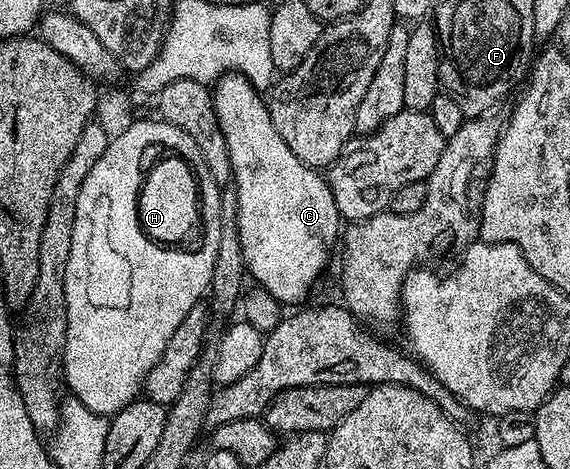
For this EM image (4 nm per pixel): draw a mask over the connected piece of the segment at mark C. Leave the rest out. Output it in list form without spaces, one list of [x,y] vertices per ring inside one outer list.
[[[228,72],[216,81],[211,93],[214,110],[218,114],[218,126],[222,126],[222,134],[226,138],[226,150],[230,150],[230,175],[236,179],[234,181],[234,187],[238,194],[238,218],[236,221],[238,222],[240,241],[242,242],[242,258],[247,275],[251,279],[253,276],[260,283],[257,285],[263,291],[269,292],[281,306],[296,304],[299,300],[307,298],[308,291],[315,286],[316,279],[323,274],[324,267],[328,264],[328,255],[331,254],[332,247],[335,244],[337,247],[338,237],[342,232],[342,217],[334,202],[334,194],[330,190],[327,179],[317,169],[311,168],[308,164],[303,164],[298,158],[298,154],[294,154],[294,150],[290,150],[290,146],[286,146],[286,142],[282,142],[282,134],[278,134],[278,130],[274,130],[274,122],[270,118],[270,110],[261,89],[255,88],[245,76],[239,76],[236,72]]]

